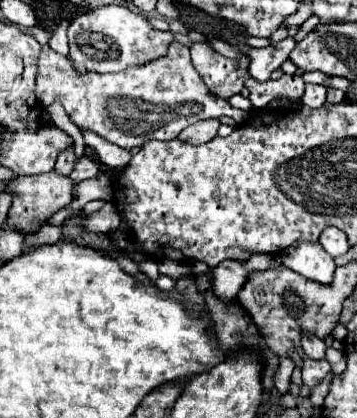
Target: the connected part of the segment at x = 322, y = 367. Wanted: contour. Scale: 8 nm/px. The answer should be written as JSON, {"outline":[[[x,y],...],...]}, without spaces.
{"outline":[[[302,356],[302,380],[308,388],[314,388],[322,378],[330,372],[330,364],[326,360],[312,360]]]}

